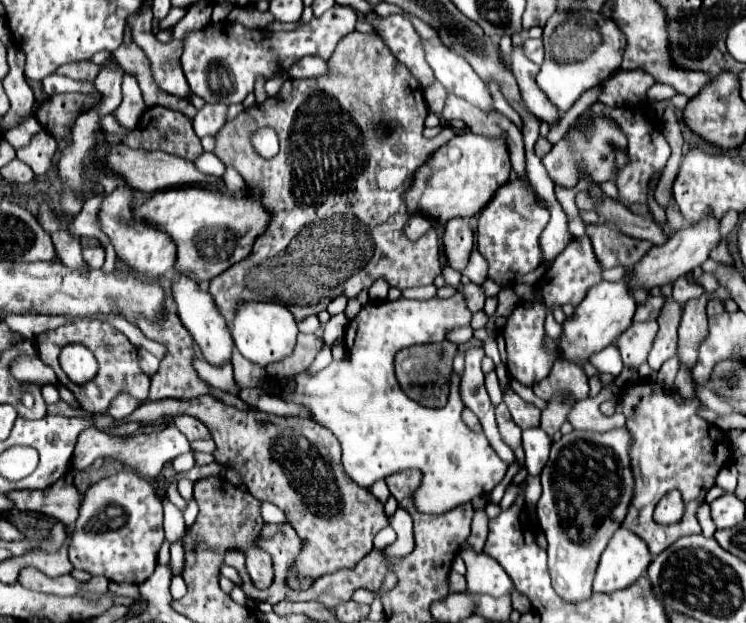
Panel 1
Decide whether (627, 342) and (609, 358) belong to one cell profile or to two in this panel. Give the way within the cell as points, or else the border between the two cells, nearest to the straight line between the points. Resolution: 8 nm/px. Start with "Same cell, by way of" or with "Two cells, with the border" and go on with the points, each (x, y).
Two cells, with the border (615, 344), (617, 345), (617, 350), (620, 352), (623, 367)

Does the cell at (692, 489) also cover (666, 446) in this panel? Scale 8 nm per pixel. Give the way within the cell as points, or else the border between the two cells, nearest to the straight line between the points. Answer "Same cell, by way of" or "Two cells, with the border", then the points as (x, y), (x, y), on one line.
Same cell, by way of (686, 474)

